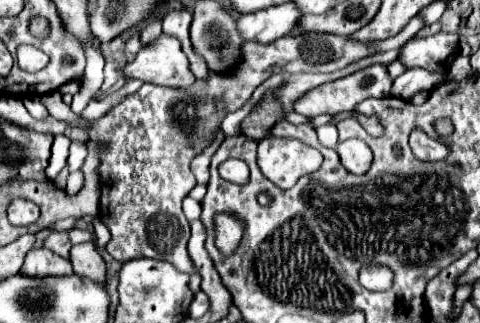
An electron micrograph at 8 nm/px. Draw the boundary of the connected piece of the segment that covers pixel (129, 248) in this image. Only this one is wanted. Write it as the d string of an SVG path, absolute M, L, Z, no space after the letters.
M415 16L413 20L409 20L409 24L403 28L403 32L399 32L399 36L391 36L387 40L377 40L377 42L371 42L371 44L351 40L349 36L335 36L335 34L327 34L327 32L289 34L289 36L283 36L283 38L271 42L271 44L245 42L243 44L243 62L231 74L219 76L219 74L211 72L209 82L197 80L193 86L189 86L185 90L163 88L163 86L155 86L155 84L143 84L135 94L123 98L121 104L111 108L105 116L101 116L95 122L85 122L79 116L75 116L70 106L63 102L59 91L55 90L42 95L41 102L48 109L50 116L57 120L69 122L72 128L89 128L91 140L99 140L99 142L103 140L107 144L107 150L103 152L103 160L101 160L101 166L99 166L99 176L101 176L101 186L103 186L101 188L99 218L111 232L107 252L119 262L135 260L135 258L141 258L141 256L167 260L175 268L179 268L181 272L193 274L195 268L193 268L193 262L187 254L189 222L187 222L185 214L181 212L181 202L191 192L191 188L197 184L189 164L191 164L193 156L197 156L205 146L211 144L211 140L215 138L225 114L239 110L251 98L253 90L275 72L281 72L287 78L289 74L295 74L295 72L333 72L333 70L341 70L347 64L351 64L359 58L371 56L375 52L393 50L393 48L399 50L423 26L425 26L423 16Z

